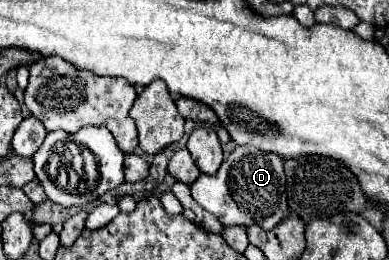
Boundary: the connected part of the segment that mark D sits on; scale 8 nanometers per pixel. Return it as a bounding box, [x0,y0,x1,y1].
[191,147,287,231]

